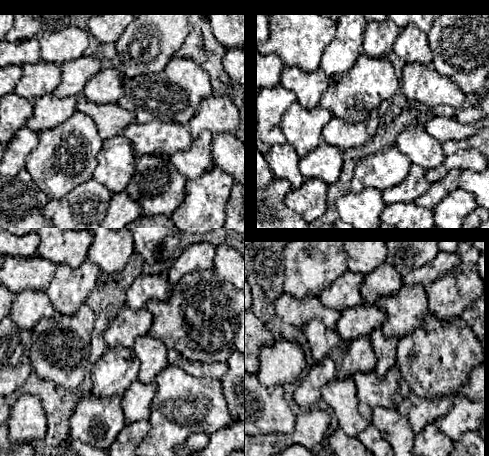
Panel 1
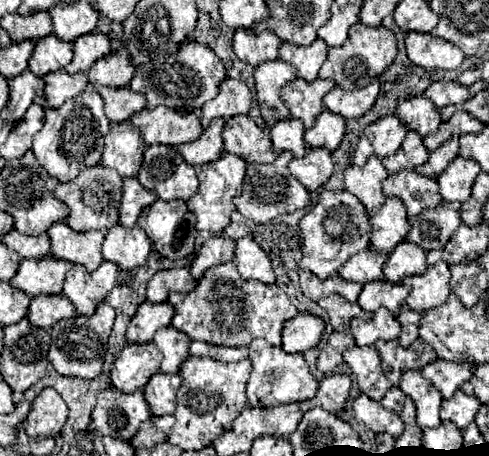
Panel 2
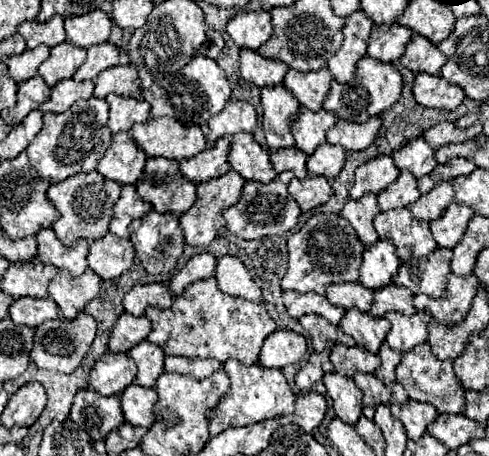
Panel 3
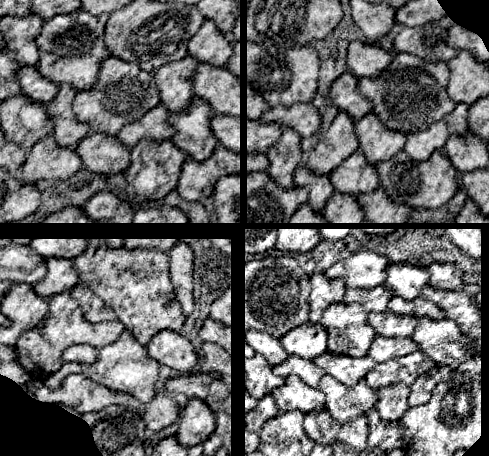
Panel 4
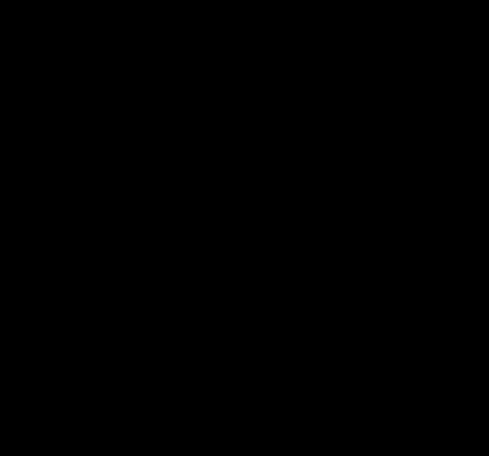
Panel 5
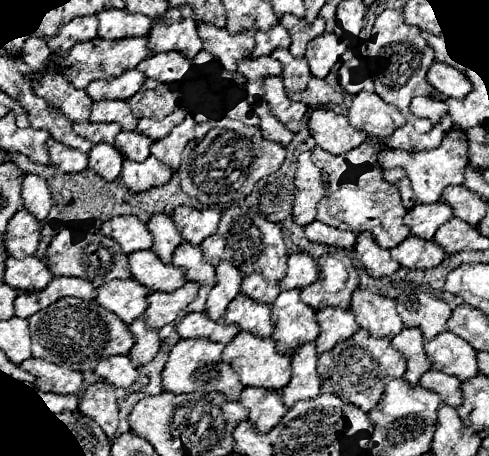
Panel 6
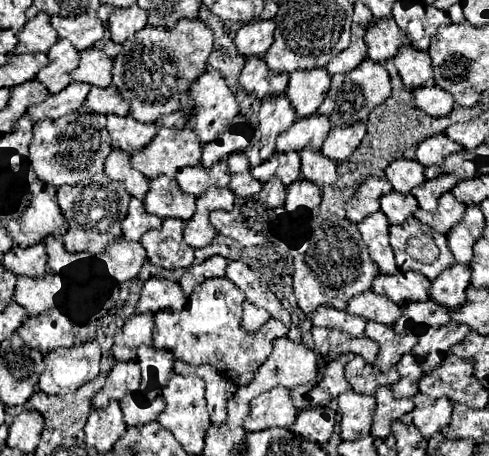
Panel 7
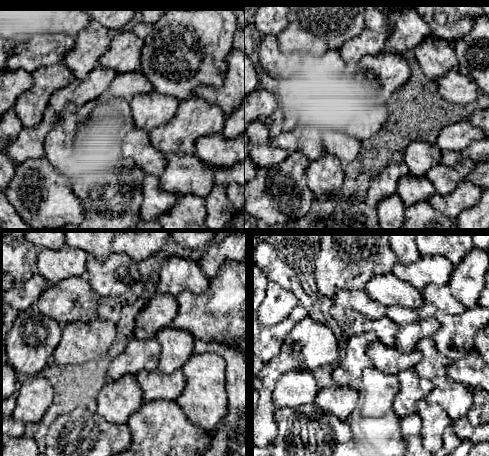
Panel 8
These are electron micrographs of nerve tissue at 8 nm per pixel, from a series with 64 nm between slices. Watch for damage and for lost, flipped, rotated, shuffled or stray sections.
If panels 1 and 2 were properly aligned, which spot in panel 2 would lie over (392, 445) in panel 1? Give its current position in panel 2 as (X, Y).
(418, 407)

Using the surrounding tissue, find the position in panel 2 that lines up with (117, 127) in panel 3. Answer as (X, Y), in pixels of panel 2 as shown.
(116, 120)

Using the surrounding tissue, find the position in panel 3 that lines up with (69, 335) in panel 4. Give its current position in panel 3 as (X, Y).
(192, 406)

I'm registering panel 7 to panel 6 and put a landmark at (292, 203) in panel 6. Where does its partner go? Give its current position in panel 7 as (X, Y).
(252, 269)

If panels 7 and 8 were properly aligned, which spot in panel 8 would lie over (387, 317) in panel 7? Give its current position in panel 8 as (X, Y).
(405, 298)

